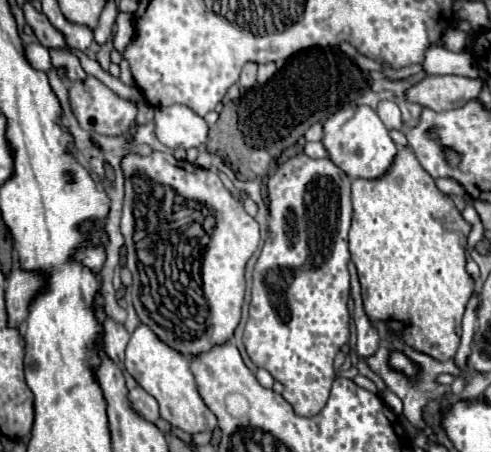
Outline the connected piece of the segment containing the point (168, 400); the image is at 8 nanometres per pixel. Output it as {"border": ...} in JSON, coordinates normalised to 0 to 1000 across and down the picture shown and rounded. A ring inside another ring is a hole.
{"border":[[[283,717],[267,735],[263,761],[255,770],[255,814],[279,841],[279,850],[291,854],[324,889],[328,925],[348,942],[369,947],[385,960],[434,951],[442,942],[438,916],[418,898],[401,867],[397,836],[385,819],[385,792],[377,783],[365,783],[360,774],[348,774],[348,765],[340,765],[336,757],[324,757],[303,721]]]}

